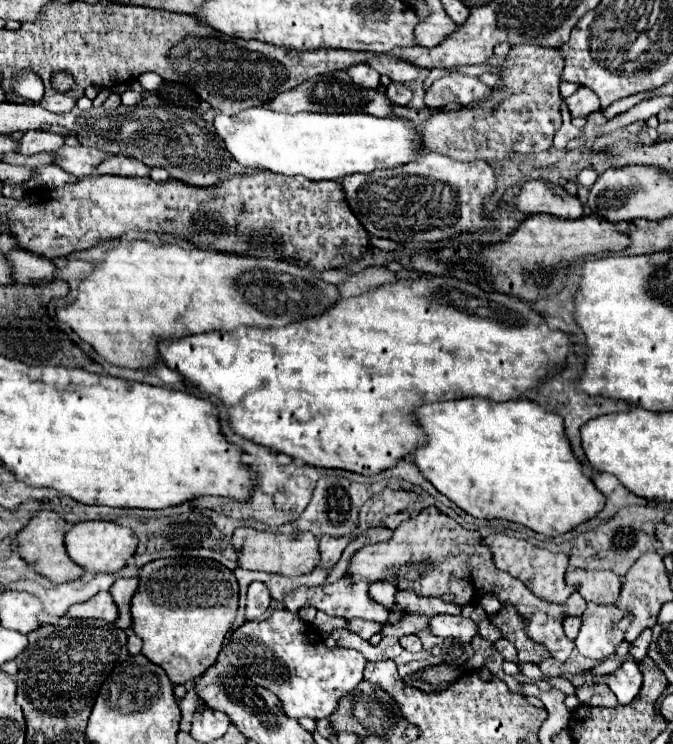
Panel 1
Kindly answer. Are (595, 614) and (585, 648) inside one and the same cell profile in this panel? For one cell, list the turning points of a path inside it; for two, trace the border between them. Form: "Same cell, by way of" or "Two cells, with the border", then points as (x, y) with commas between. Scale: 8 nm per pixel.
Same cell, by way of (586, 631)

